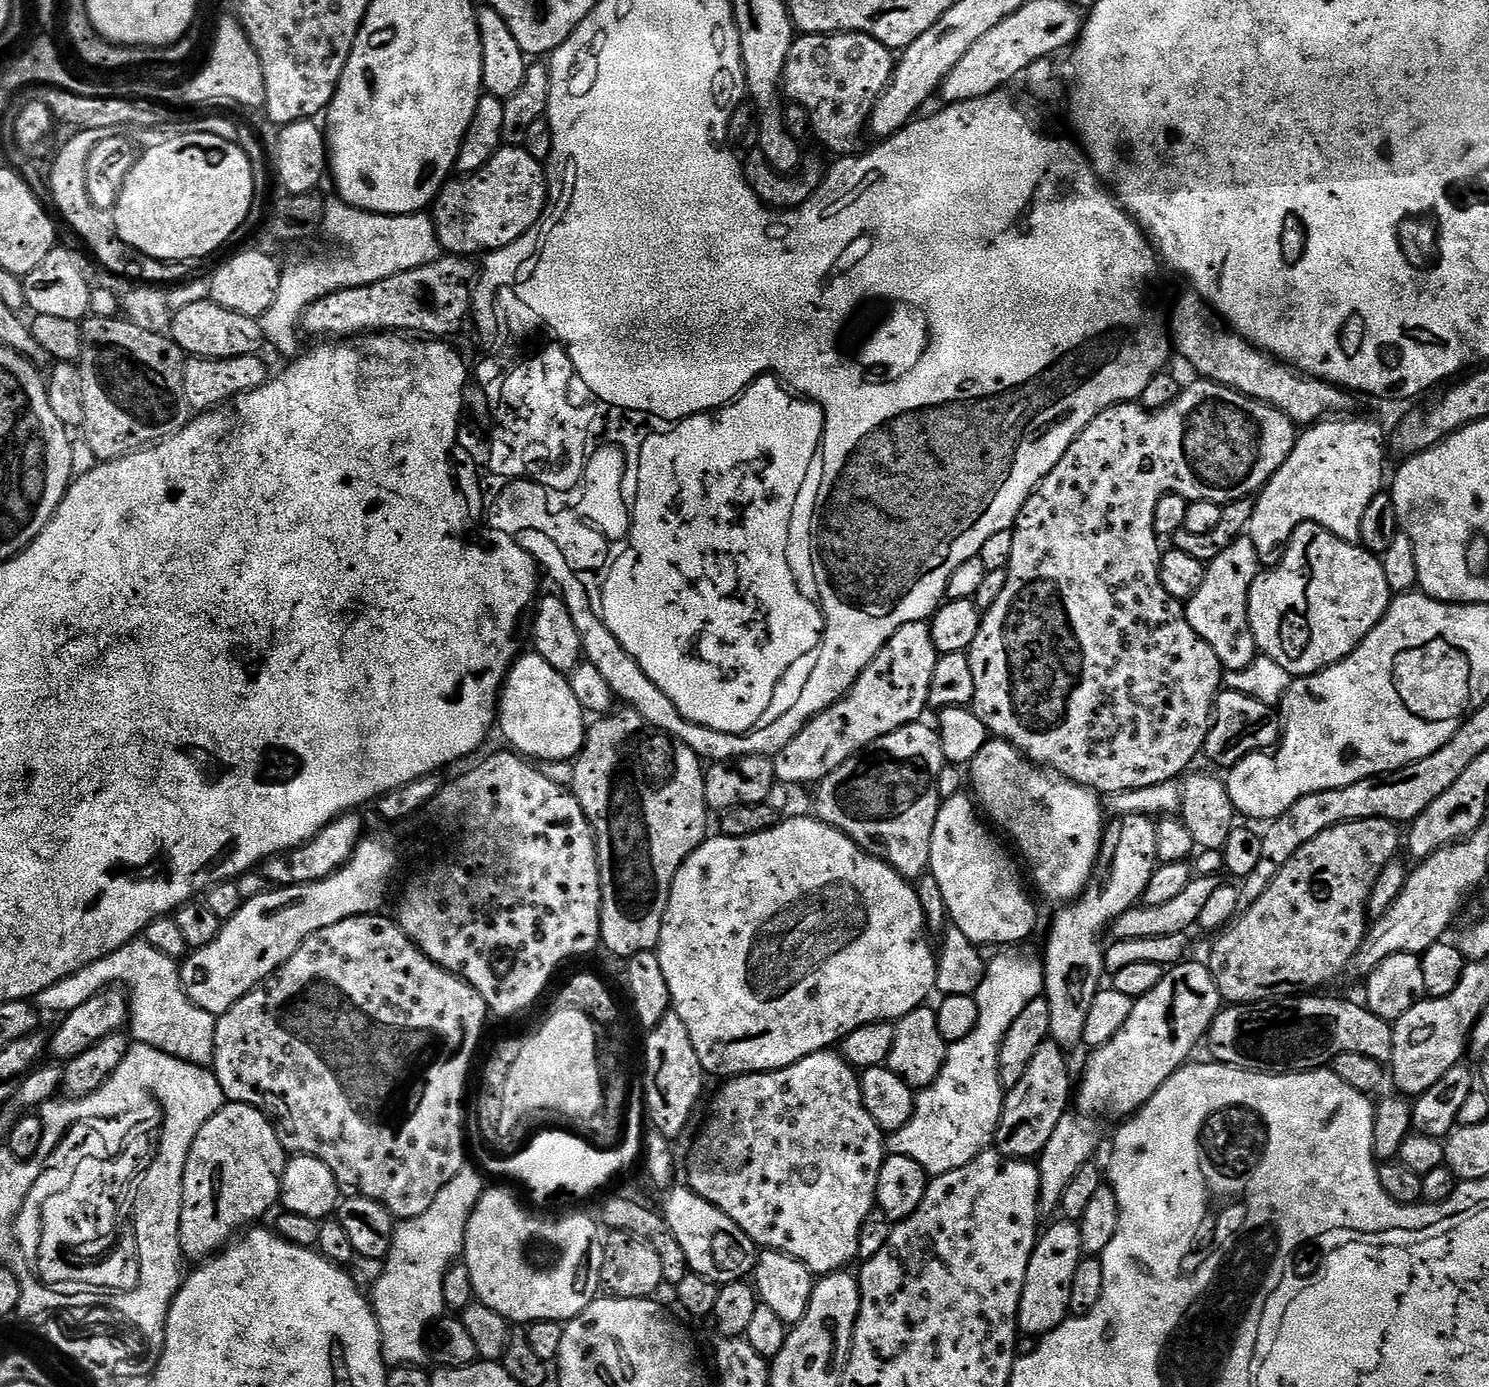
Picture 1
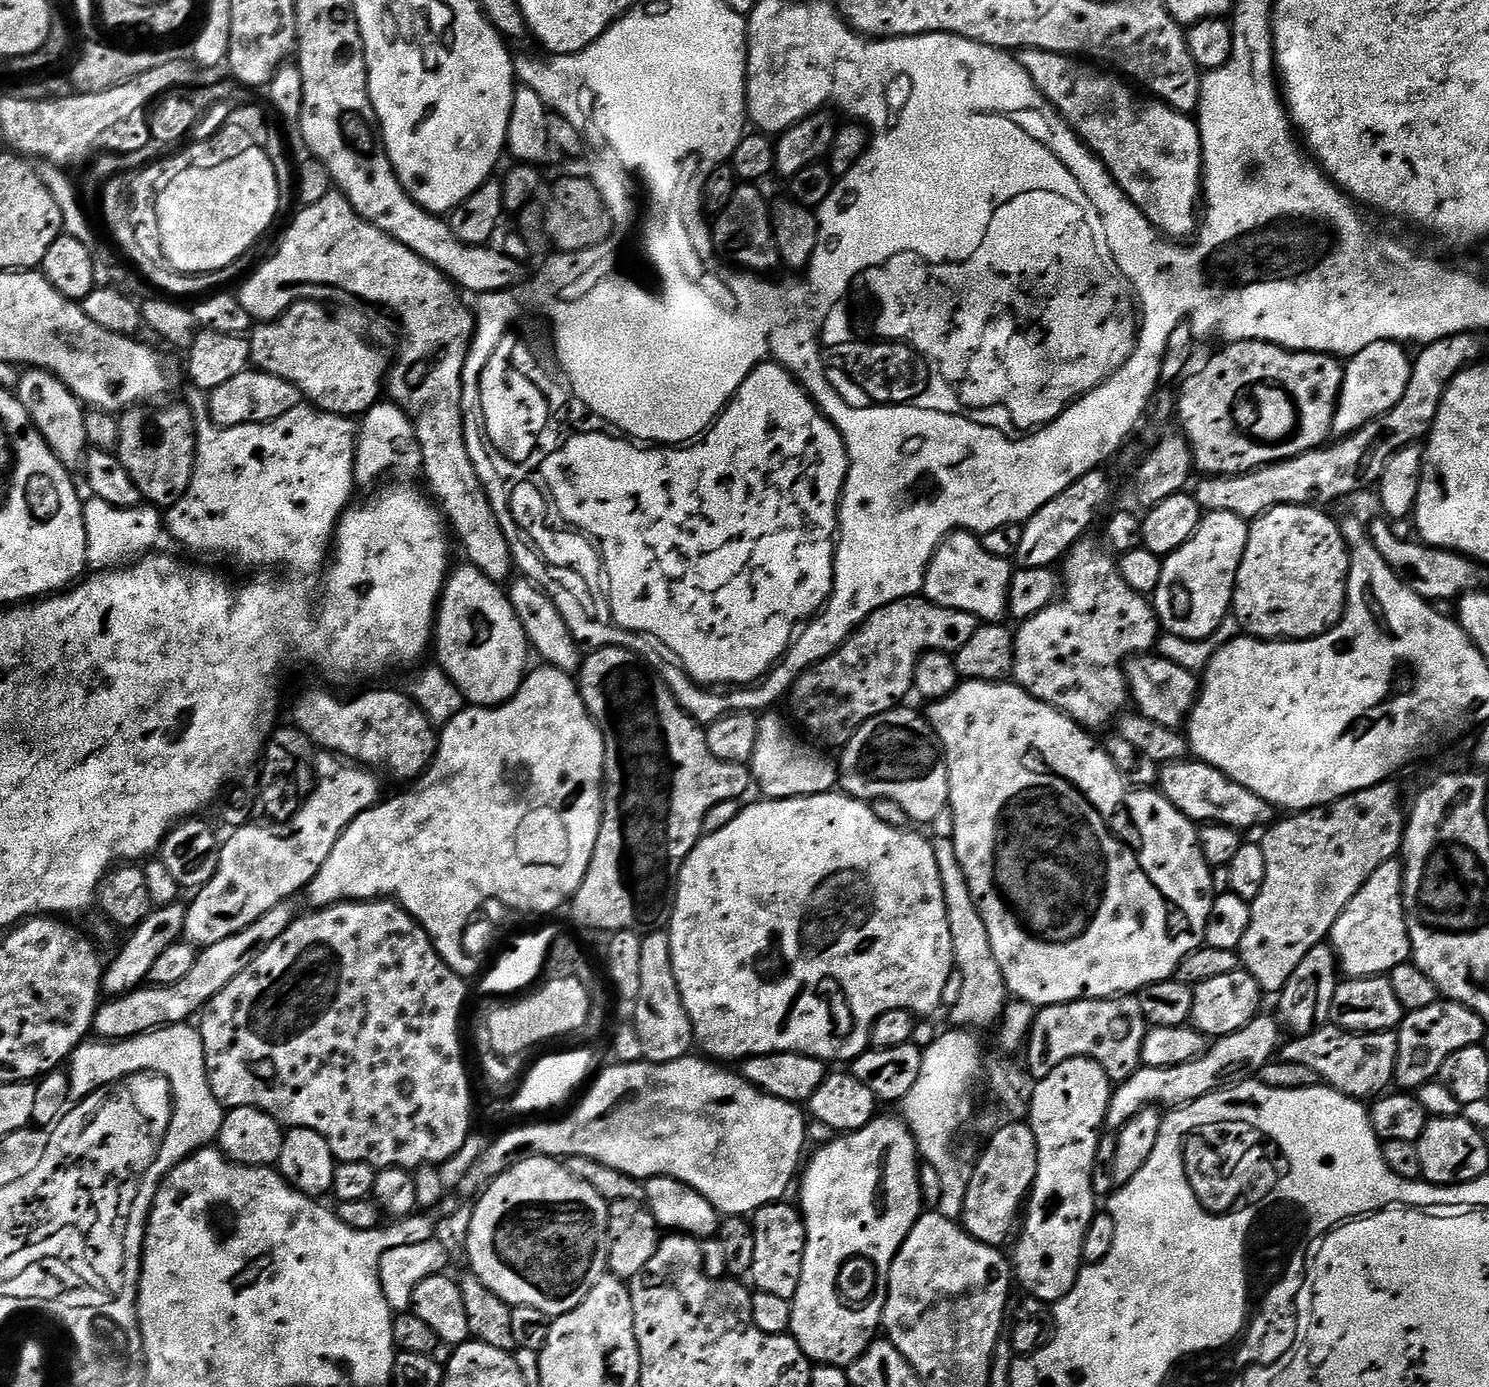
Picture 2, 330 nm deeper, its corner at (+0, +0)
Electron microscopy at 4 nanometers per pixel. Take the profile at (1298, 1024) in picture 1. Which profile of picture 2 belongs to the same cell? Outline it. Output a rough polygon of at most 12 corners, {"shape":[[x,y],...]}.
{"shape":[[1317,1028],[1279,1062],[1327,1087],[1375,1097],[1393,1083],[1397,1033]]}

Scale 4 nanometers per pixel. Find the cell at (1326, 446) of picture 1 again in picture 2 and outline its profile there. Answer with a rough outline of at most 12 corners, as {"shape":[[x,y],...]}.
{"shape":[[1374,342],[1343,365],[1332,419],[1343,438],[1394,410],[1412,360]]}

